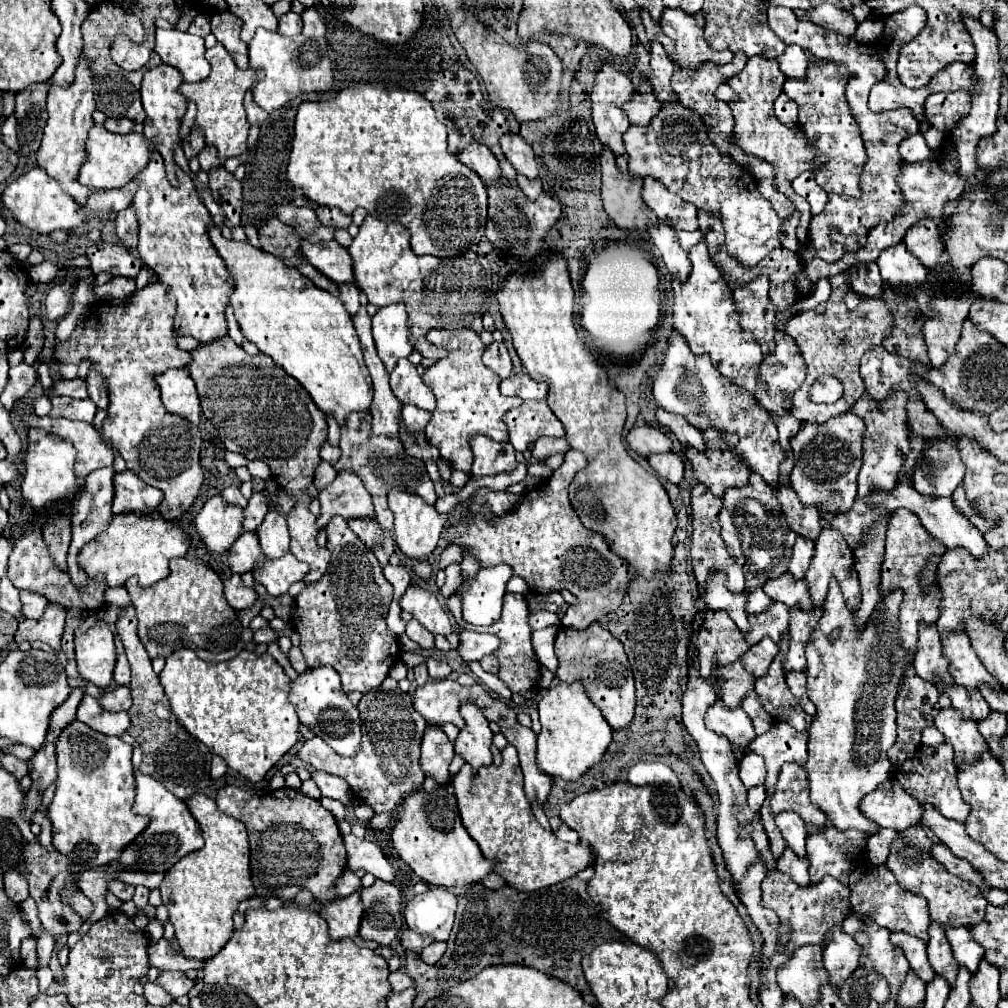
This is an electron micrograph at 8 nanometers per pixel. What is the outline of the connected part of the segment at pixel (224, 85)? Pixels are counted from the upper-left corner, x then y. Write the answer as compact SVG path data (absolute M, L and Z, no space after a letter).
M221 43L205 51L205 59L211 63L211 75L199 83L183 83L179 93L187 101L195 101L197 115L195 115L195 129L203 131L205 143L219 151L219 159L225 161L229 157L239 157L247 151L247 133L249 123L243 109L245 93L255 85L257 73L253 69L237 69L231 55L225 51Z

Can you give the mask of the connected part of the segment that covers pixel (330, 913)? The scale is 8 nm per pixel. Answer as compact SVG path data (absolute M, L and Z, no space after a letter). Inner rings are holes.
M353 893L345 899L323 903L319 915L327 921L331 939L353 939L359 933L359 925L363 919L363 903L359 899L359 893Z

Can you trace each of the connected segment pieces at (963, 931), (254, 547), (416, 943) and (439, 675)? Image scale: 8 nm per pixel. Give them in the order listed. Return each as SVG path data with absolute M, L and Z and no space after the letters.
M947 927L945 933L947 933L949 945L953 949L955 961L961 967L967 967L971 973L975 973L983 959L983 949L969 935L969 927Z
M241 533L237 543L229 549L229 565L233 573L247 573L253 571L255 565L261 561L263 551L255 533Z
M403 929L401 931L401 947L409 953L421 953L423 947L427 947L429 943L433 943L431 937L423 937L423 935L417 935L409 929Z
M429 658L426 661L426 665L428 668L429 677L431 677L431 679L445 679L452 672L452 669L448 665L447 661Z

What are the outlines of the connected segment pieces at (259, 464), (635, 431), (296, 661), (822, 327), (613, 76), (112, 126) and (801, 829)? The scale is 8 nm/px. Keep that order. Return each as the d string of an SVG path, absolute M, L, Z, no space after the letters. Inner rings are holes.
M259 459L249 461L249 463L247 463L247 471L249 471L253 477L259 477L259 479L267 479L267 477L271 477L269 467L267 467L263 461L259 461Z
M649 425L633 427L629 431L629 435L627 435L627 443L641 457L649 457L653 453L669 453L671 451L671 439L665 433L661 433L659 429L649 427Z
M291 647L291 651L289 651L289 663L291 663L291 667L297 671L297 673L305 673L309 667L307 667L307 663L305 663L305 659L303 659L303 653L301 653L301 649L299 647Z
M843 271L839 275L829 277L831 283L831 297L825 301L825 311L817 313L817 311L803 311L793 315L787 323L785 323L785 333L797 343L801 357L807 363L807 379L805 385L801 385L795 395L793 395L793 407L791 413L805 423L825 423L831 417L837 417L841 413L845 413L863 393L865 393L865 385L861 383L861 375L859 375L859 361L861 355L875 345L881 345L885 335L891 333L893 329L893 313L889 311L889 307L885 303L881 303L881 299L871 299L871 297L863 297L857 305L857 309L849 311L845 307L845 295L851 291L849 285L849 271ZM823 375L833 375L841 381L843 385L843 397L833 403L813 403L809 399L809 389L811 385L823 377Z
M605 63L601 67L601 71L597 73L593 93L591 93L593 123L595 123L597 137L603 143L603 147L607 147L607 149L611 149L615 153L619 171L627 171L627 155L625 155L625 147L623 147L623 133L629 129L629 121L627 121L627 115L623 111L623 105L633 97L633 93L635 93L635 87L633 87L629 75L621 73L611 63Z
M111 117L111 119L107 119L103 125L105 125L105 129L111 131L111 133L129 133L135 123L129 121L129 119L125 119L125 117L121 117L121 119L113 119L113 117Z
M783 813L781 817L775 819L777 827L783 833L783 839L787 841L789 849L793 849L793 853L797 857L805 857L805 839L807 839L807 829L801 817L793 815L793 813Z

